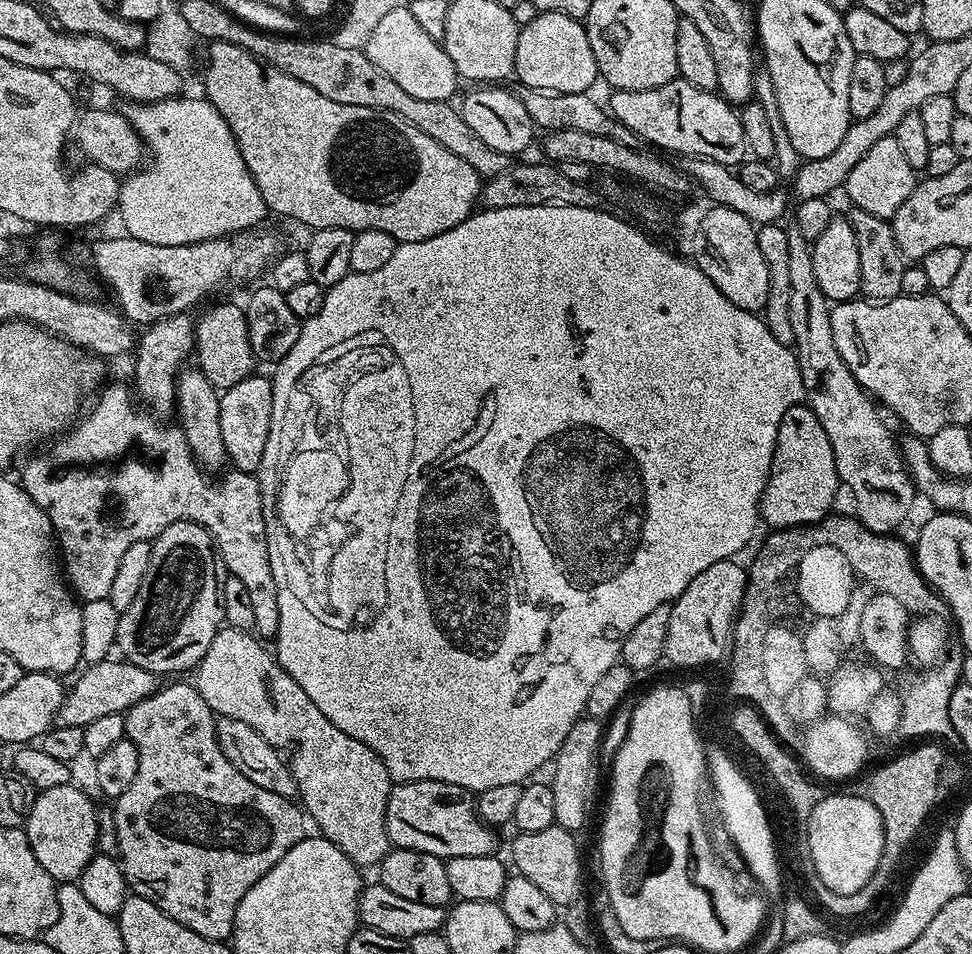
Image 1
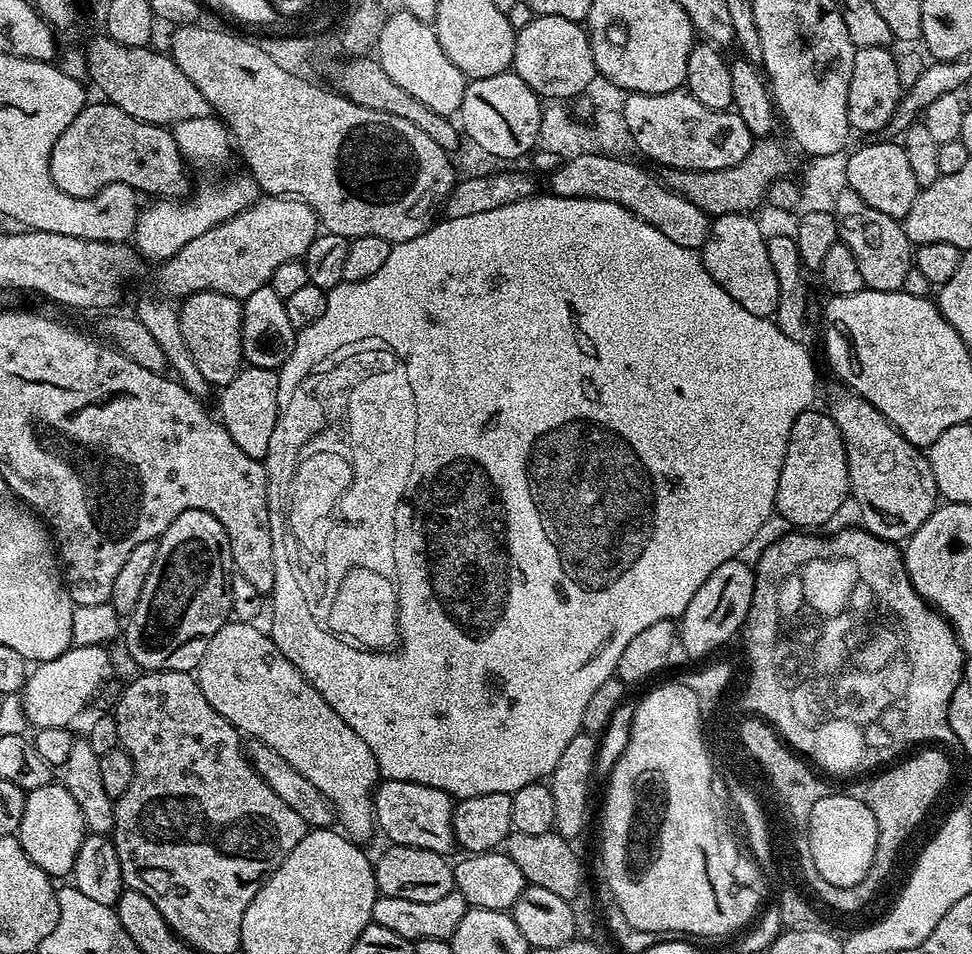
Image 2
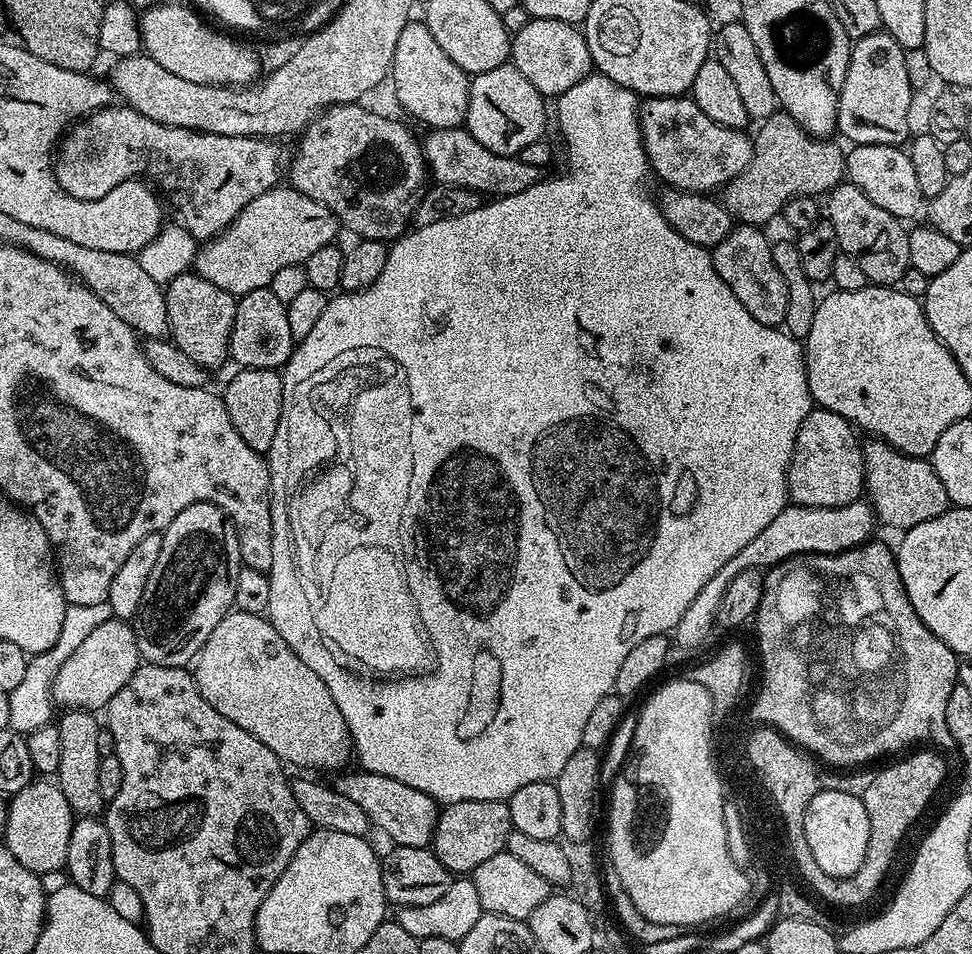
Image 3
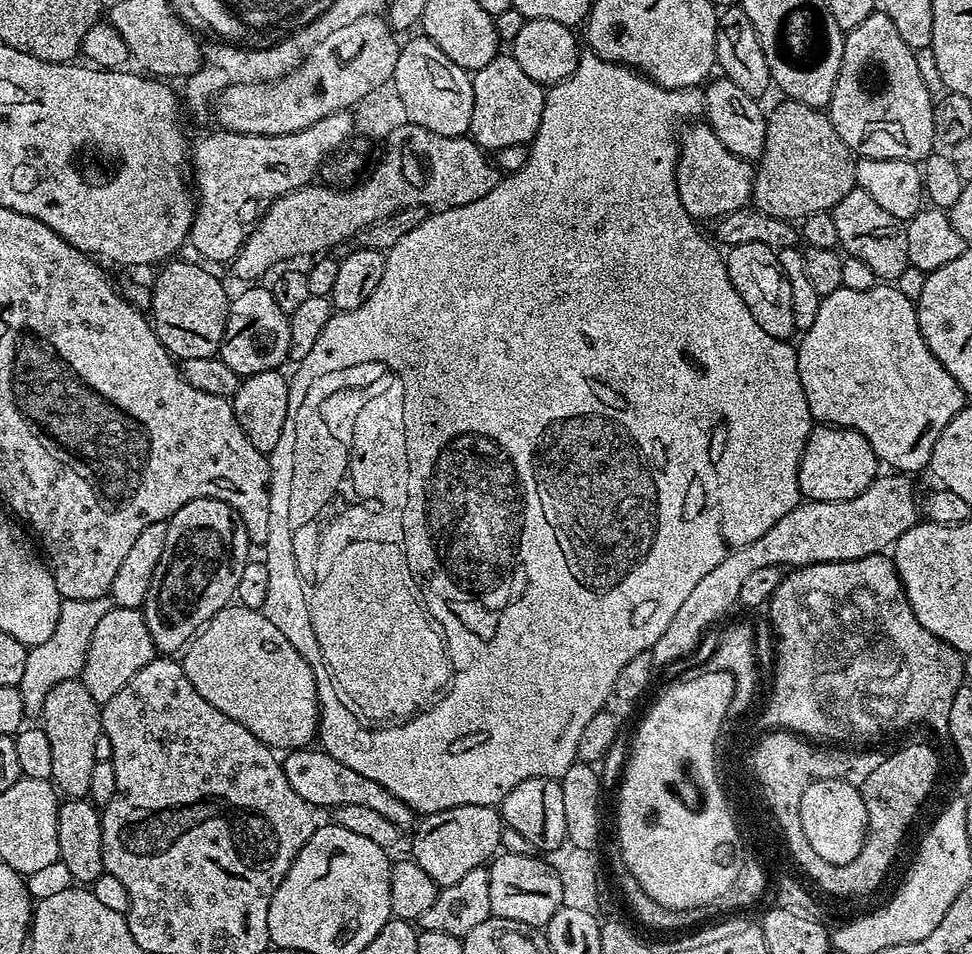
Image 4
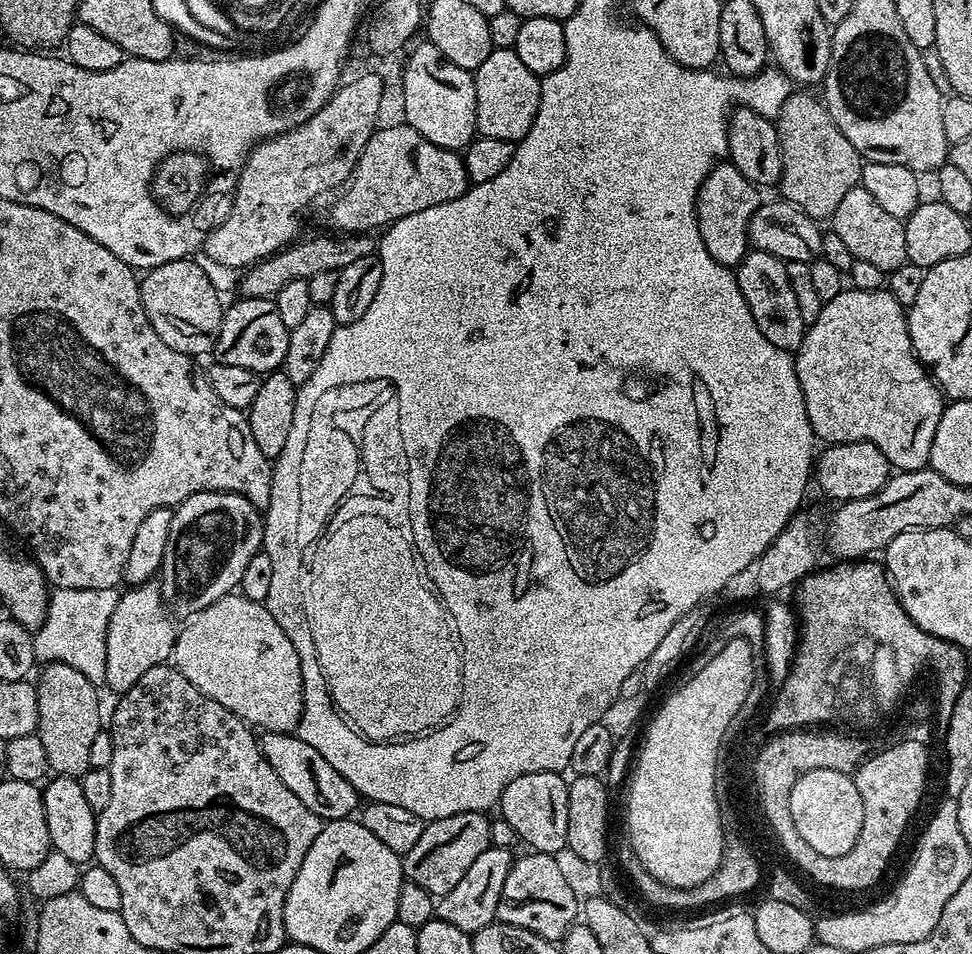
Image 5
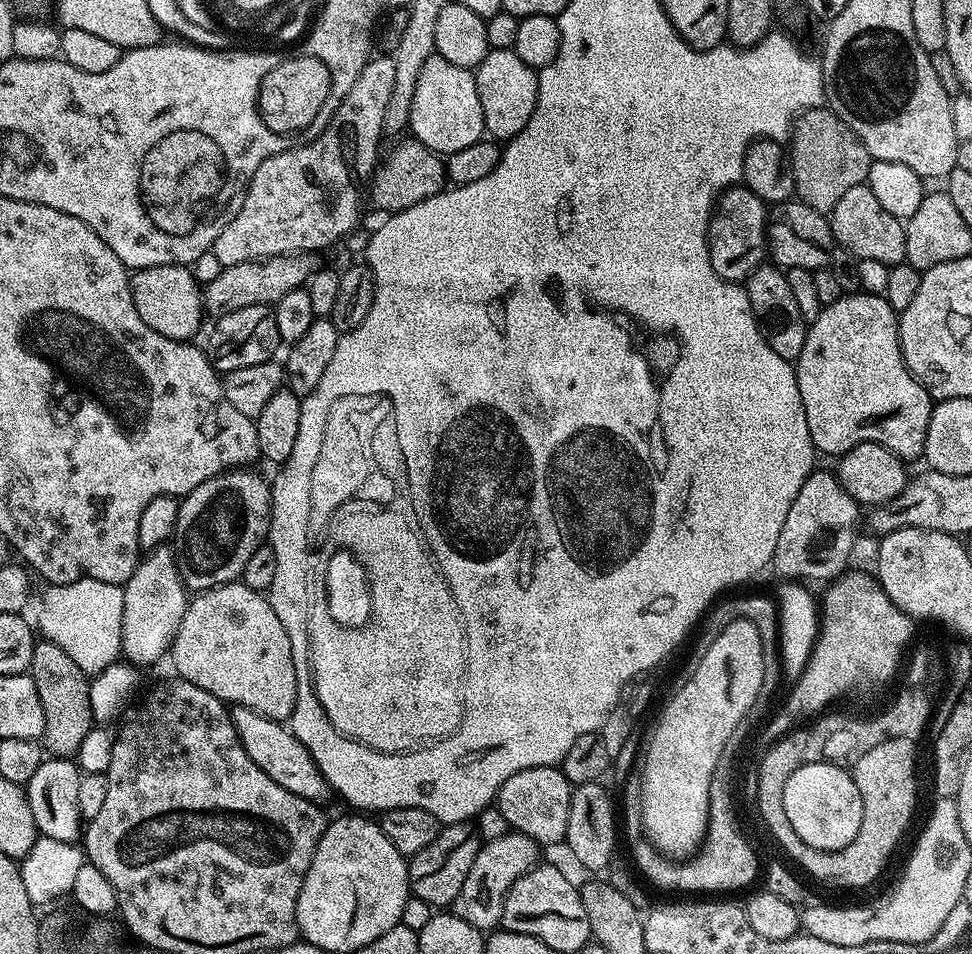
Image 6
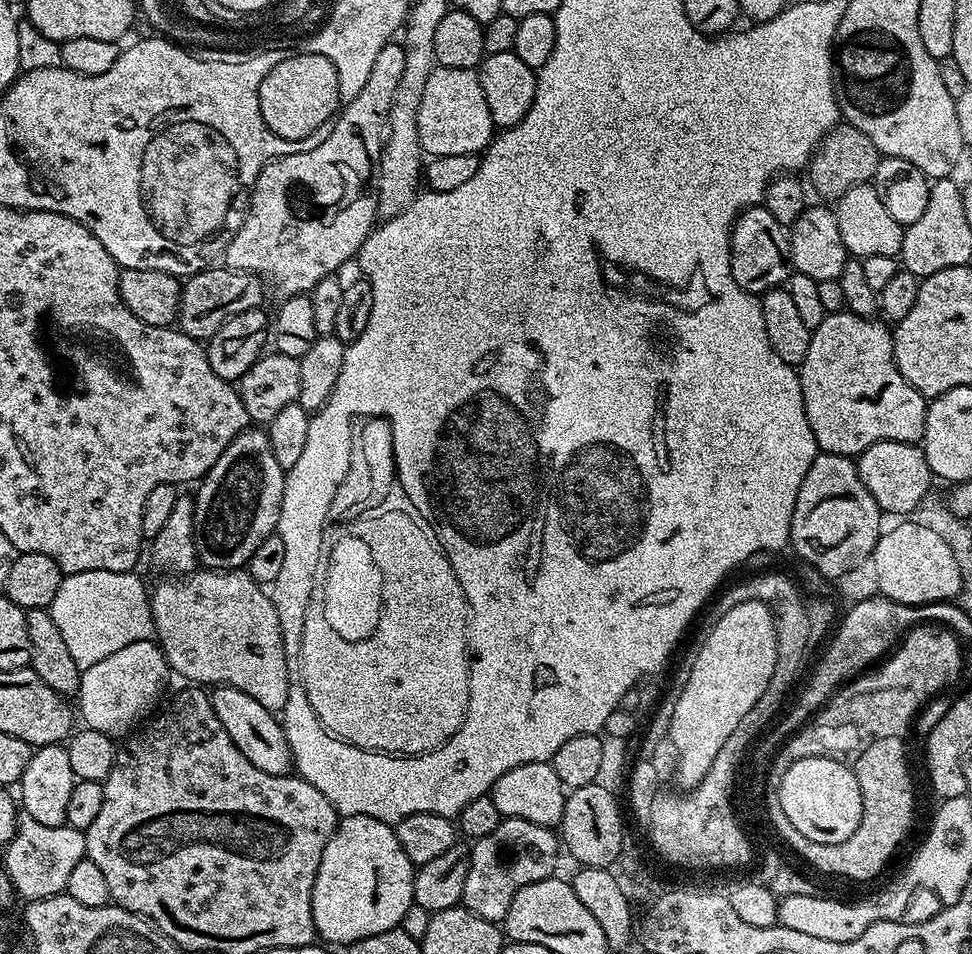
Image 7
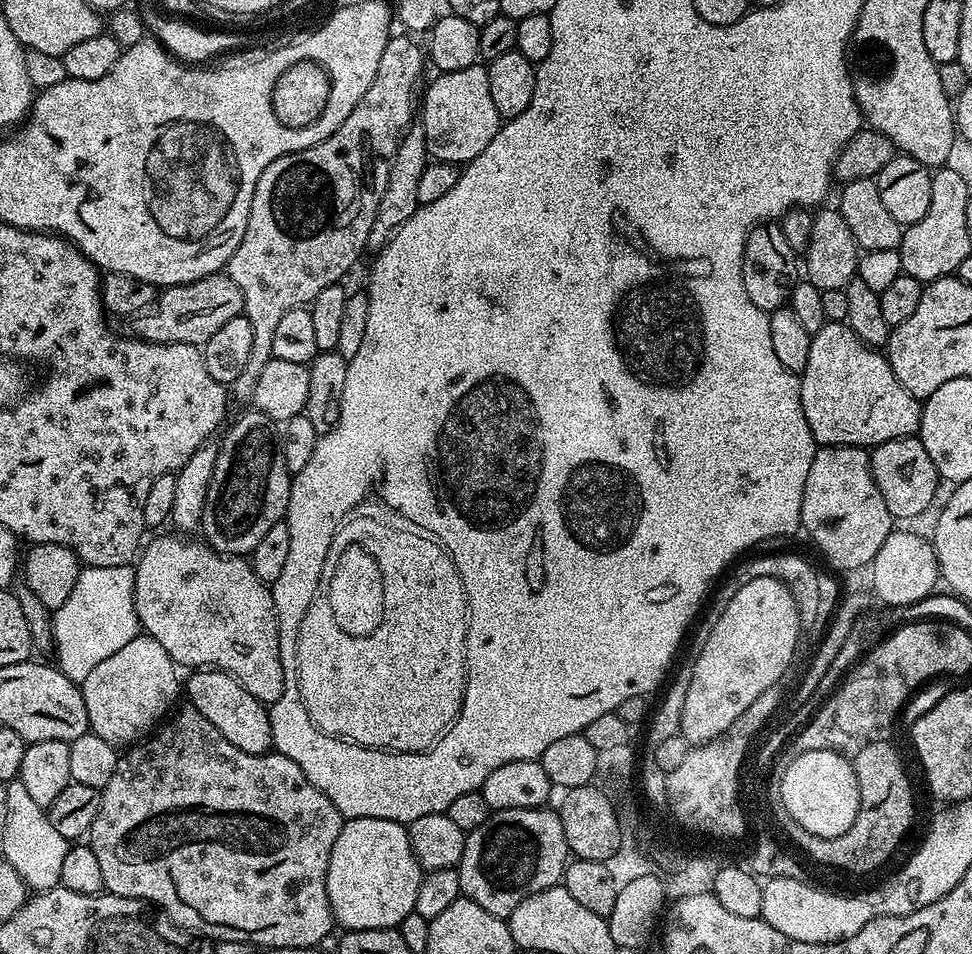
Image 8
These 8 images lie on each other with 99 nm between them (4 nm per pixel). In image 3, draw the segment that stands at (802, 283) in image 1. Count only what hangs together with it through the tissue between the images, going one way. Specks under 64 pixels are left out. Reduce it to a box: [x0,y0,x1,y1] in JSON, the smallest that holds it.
[863,438,948,530]

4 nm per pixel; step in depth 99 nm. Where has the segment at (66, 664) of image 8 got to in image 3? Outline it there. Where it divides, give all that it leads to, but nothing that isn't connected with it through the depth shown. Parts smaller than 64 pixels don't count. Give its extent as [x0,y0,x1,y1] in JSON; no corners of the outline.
[8,602,113,734]

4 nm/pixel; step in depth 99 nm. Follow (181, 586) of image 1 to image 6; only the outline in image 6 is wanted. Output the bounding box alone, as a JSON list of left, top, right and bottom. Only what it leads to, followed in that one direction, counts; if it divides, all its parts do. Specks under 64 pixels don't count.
[174,470,272,594]

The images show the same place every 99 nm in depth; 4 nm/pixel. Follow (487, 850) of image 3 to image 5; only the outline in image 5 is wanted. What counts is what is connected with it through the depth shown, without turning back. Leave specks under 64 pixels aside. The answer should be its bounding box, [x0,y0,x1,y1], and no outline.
[403,812,491,898]

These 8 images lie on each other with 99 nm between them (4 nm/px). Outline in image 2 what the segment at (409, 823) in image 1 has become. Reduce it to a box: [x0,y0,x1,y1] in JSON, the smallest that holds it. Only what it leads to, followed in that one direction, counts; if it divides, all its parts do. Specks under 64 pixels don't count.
[374,780,457,854]

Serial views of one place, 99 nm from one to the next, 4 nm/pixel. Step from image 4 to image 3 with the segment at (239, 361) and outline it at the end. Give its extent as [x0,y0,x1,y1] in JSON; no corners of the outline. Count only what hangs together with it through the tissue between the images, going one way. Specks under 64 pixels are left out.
[228,287,293,369]

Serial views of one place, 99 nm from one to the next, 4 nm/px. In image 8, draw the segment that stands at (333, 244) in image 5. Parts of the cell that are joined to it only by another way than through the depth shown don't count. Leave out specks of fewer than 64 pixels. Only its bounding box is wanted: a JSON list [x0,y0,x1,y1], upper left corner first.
[131,274,244,346]

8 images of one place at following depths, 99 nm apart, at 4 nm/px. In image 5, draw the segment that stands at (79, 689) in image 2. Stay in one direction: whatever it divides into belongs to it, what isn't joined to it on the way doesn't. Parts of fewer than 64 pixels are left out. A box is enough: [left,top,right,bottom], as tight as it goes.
[103,579,177,694]

